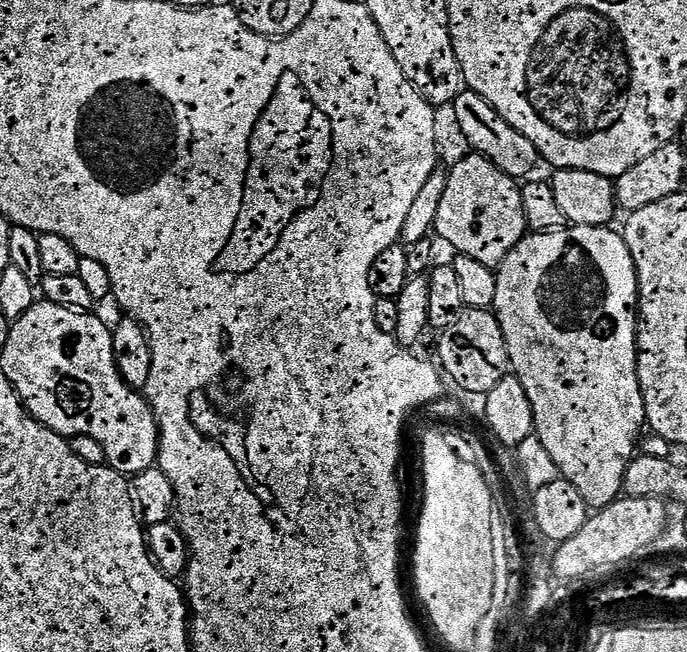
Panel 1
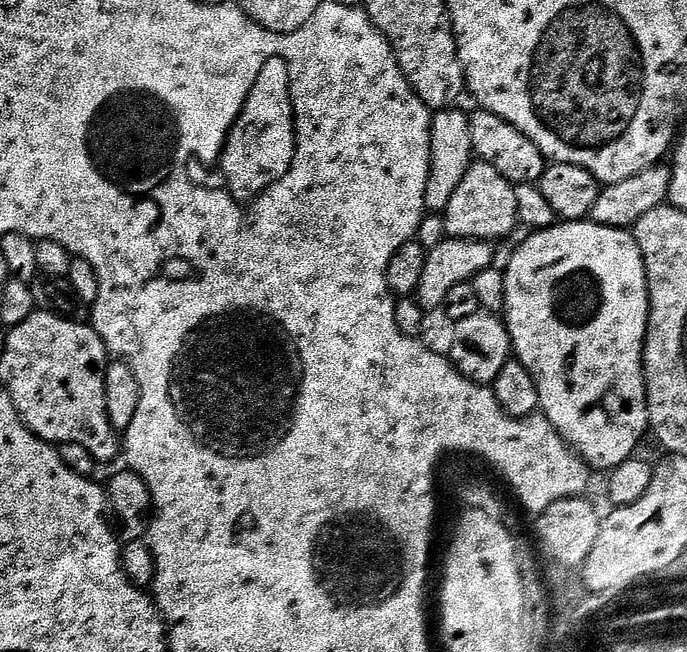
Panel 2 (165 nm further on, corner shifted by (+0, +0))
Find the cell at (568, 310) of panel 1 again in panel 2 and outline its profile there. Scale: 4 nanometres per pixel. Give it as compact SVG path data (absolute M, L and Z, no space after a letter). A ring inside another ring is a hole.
M557 222L551 228L541 228L528 234L517 246L516 253L509 258L508 268L505 267L503 273L506 278L506 306L502 319L508 325L515 359L526 366L526 370L530 370L530 378L534 378L534 386L538 386L539 411L576 451L576 455L584 459L589 469L611 470L633 459L637 455L636 447L640 439L644 432L649 431L648 391L644 385L644 341L648 338L648 275L635 235L623 228L607 228L591 222Z

